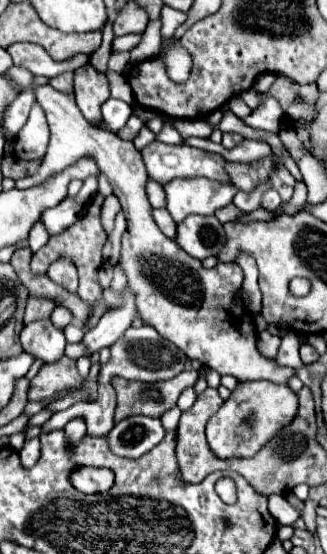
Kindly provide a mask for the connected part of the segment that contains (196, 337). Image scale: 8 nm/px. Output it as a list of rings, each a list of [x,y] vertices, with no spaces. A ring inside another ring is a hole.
[[[50,85],[36,87],[36,99],[42,105],[48,125],[50,125],[50,145],[44,163],[32,177],[16,181],[16,189],[28,189],[46,181],[52,173],[66,169],[80,157],[94,157],[100,173],[104,173],[114,187],[114,195],[122,203],[126,217],[126,233],[122,235],[122,253],[118,267],[128,277],[128,289],[136,297],[136,307],[144,323],[152,325],[166,341],[174,343],[188,355],[188,359],[198,359],[204,367],[218,371],[220,375],[232,375],[238,381],[268,379],[274,383],[286,383],[294,375],[294,369],[282,367],[266,359],[256,347],[256,325],[252,315],[242,317],[238,307],[238,323],[234,315],[236,295],[242,287],[244,273],[238,265],[216,265],[212,269],[202,267],[202,263],[190,257],[178,247],[176,241],[168,239],[158,231],[146,199],[146,167],[142,163],[140,151],[132,141],[124,141],[106,129],[90,127],[90,123],[80,113],[74,93],[60,93]]]

